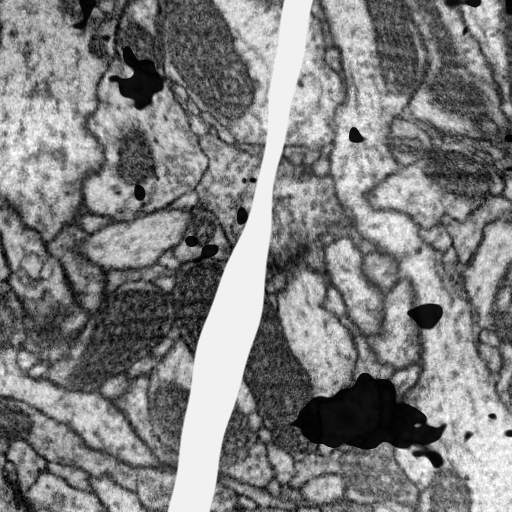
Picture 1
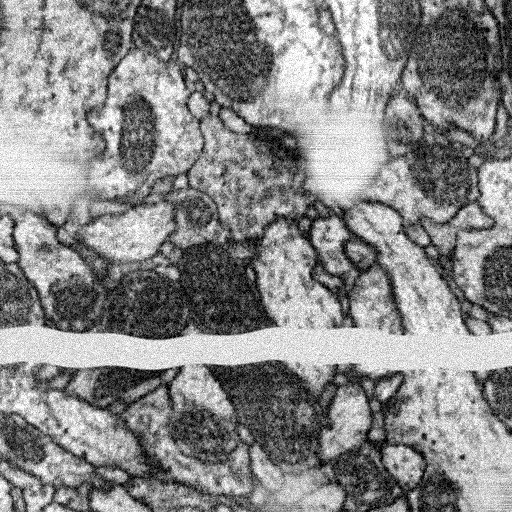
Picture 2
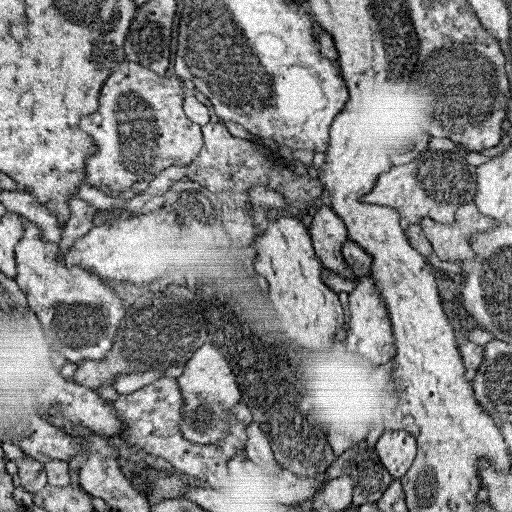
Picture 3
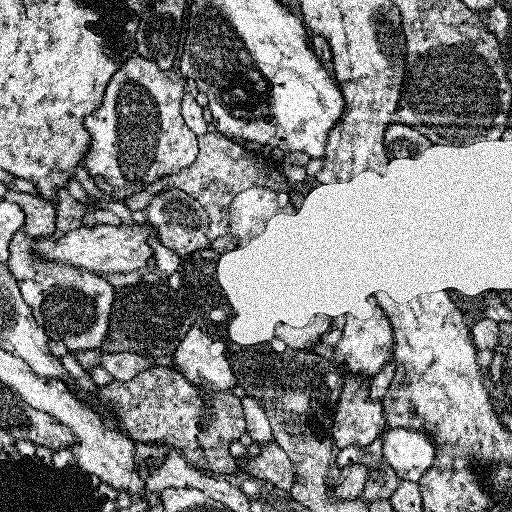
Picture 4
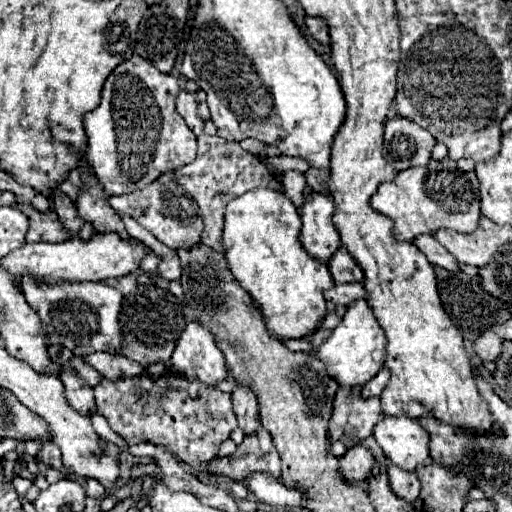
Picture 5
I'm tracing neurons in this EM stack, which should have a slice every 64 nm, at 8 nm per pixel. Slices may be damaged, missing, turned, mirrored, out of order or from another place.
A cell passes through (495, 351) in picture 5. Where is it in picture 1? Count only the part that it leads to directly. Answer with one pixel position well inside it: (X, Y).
(494, 360)

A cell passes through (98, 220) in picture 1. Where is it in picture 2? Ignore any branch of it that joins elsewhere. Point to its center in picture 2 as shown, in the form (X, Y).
(100, 208)

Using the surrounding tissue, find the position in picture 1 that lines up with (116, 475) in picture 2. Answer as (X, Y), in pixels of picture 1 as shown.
(103, 453)

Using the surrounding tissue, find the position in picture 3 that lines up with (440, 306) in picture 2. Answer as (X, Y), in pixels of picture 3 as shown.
(434, 326)

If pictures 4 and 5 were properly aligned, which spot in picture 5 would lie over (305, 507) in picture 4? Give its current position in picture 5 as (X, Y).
(298, 504)

